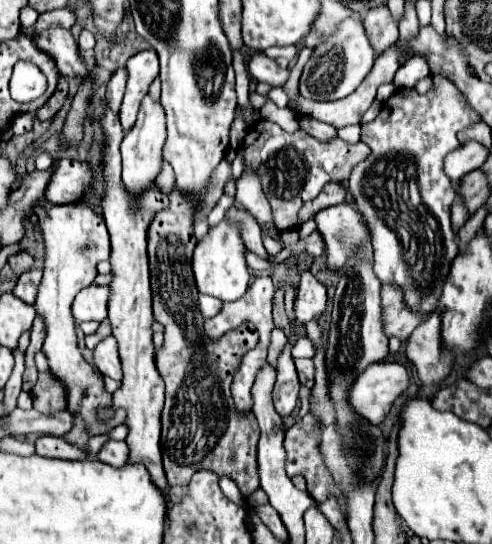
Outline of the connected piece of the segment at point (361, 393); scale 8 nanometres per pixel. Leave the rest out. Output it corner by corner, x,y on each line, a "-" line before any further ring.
370,364
350,388
350,404
370,420
382,424
394,400
410,386
410,376
402,364

